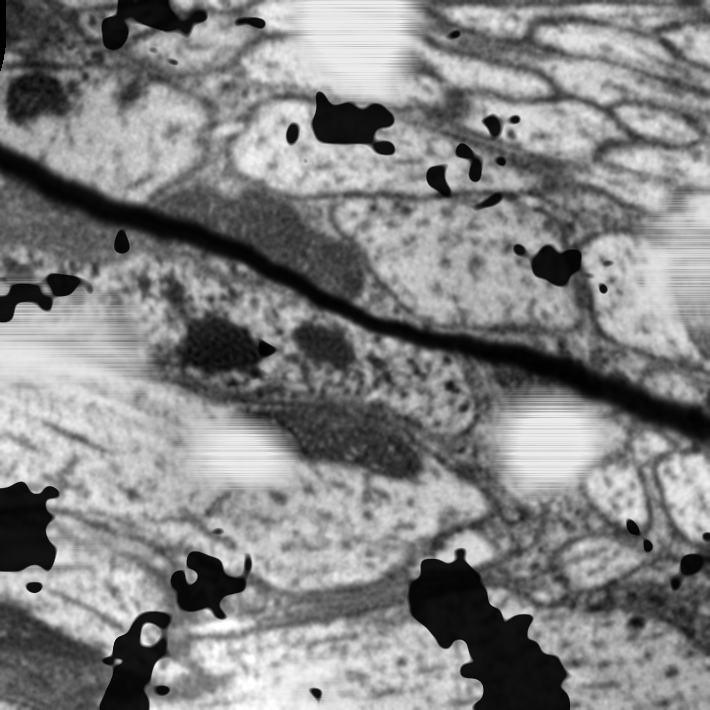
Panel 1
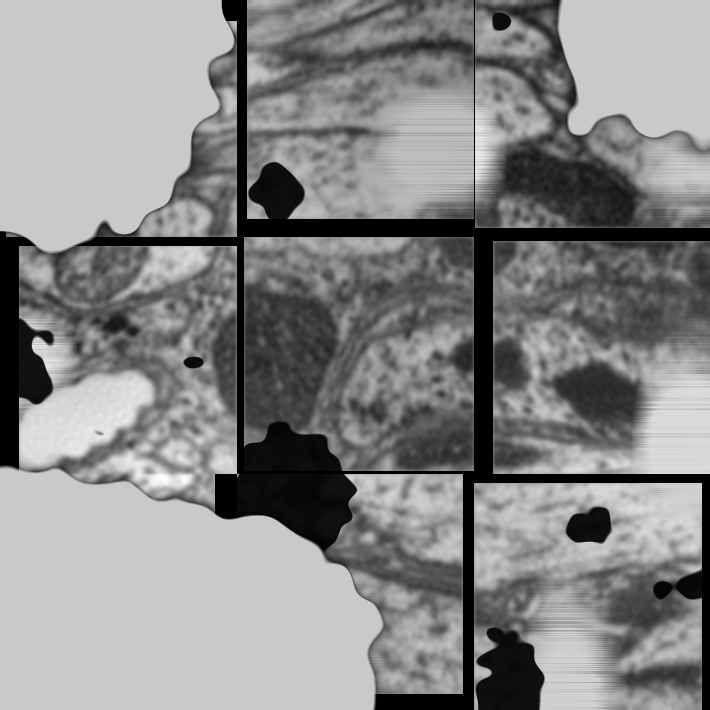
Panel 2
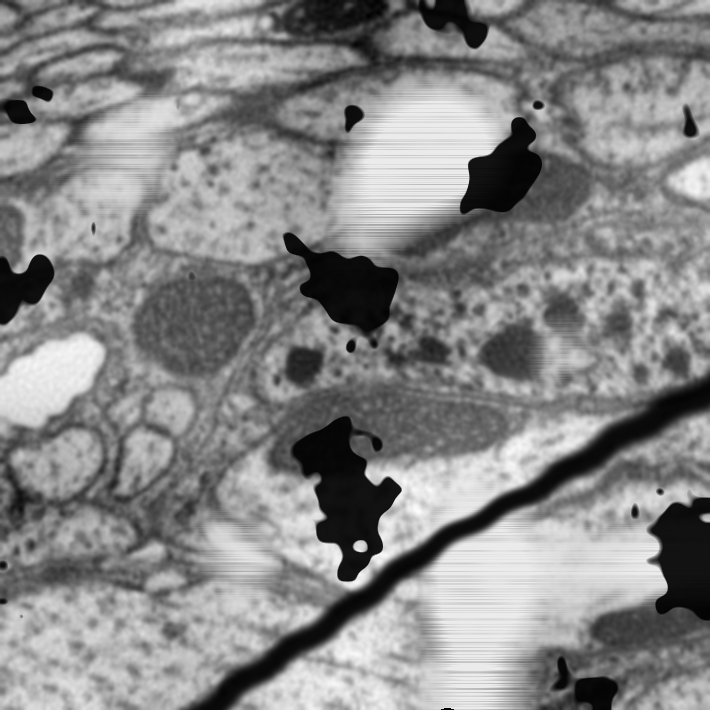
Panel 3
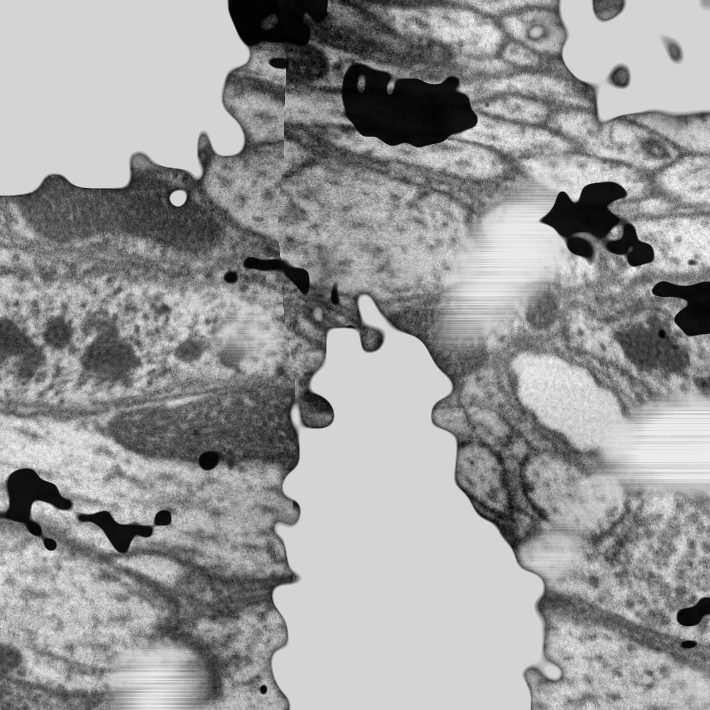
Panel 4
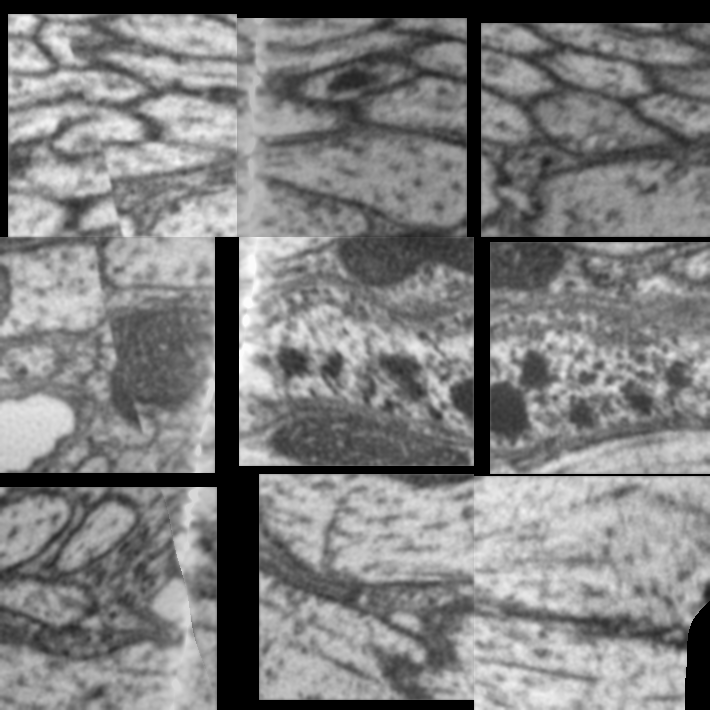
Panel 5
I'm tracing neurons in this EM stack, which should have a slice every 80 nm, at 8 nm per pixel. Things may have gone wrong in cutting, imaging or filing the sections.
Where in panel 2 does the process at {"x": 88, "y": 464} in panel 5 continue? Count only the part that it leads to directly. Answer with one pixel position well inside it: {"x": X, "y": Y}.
{"x": 180, "y": 454}

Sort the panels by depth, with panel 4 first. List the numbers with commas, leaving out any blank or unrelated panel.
4, 3, 5, 1, 2

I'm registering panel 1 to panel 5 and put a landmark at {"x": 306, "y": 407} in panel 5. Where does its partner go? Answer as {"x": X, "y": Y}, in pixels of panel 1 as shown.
{"x": 410, "y": 423}

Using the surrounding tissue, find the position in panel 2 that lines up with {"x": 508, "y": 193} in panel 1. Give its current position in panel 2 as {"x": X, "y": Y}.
{"x": 294, "y": 127}

